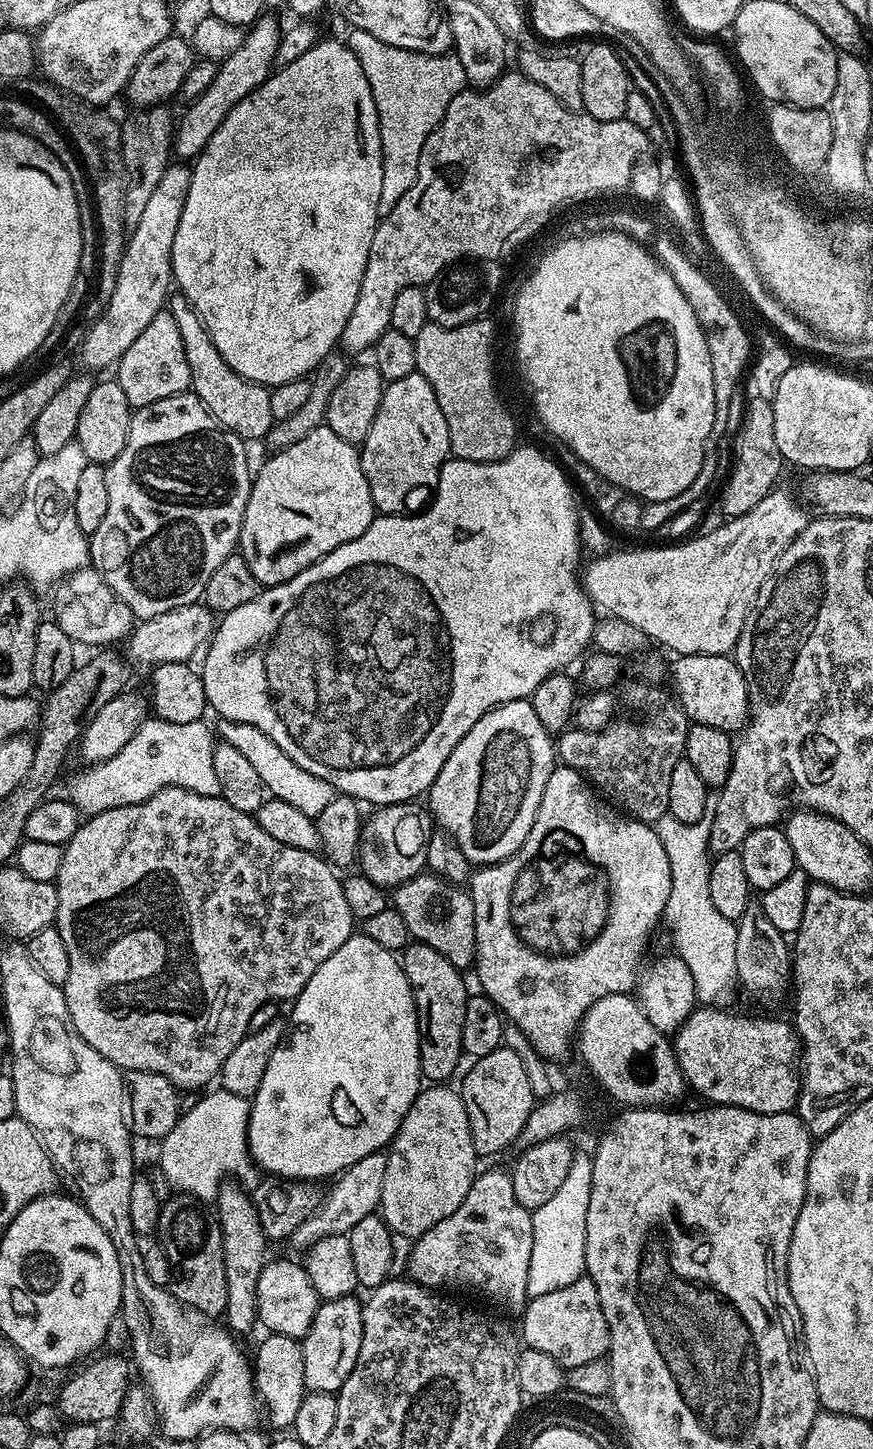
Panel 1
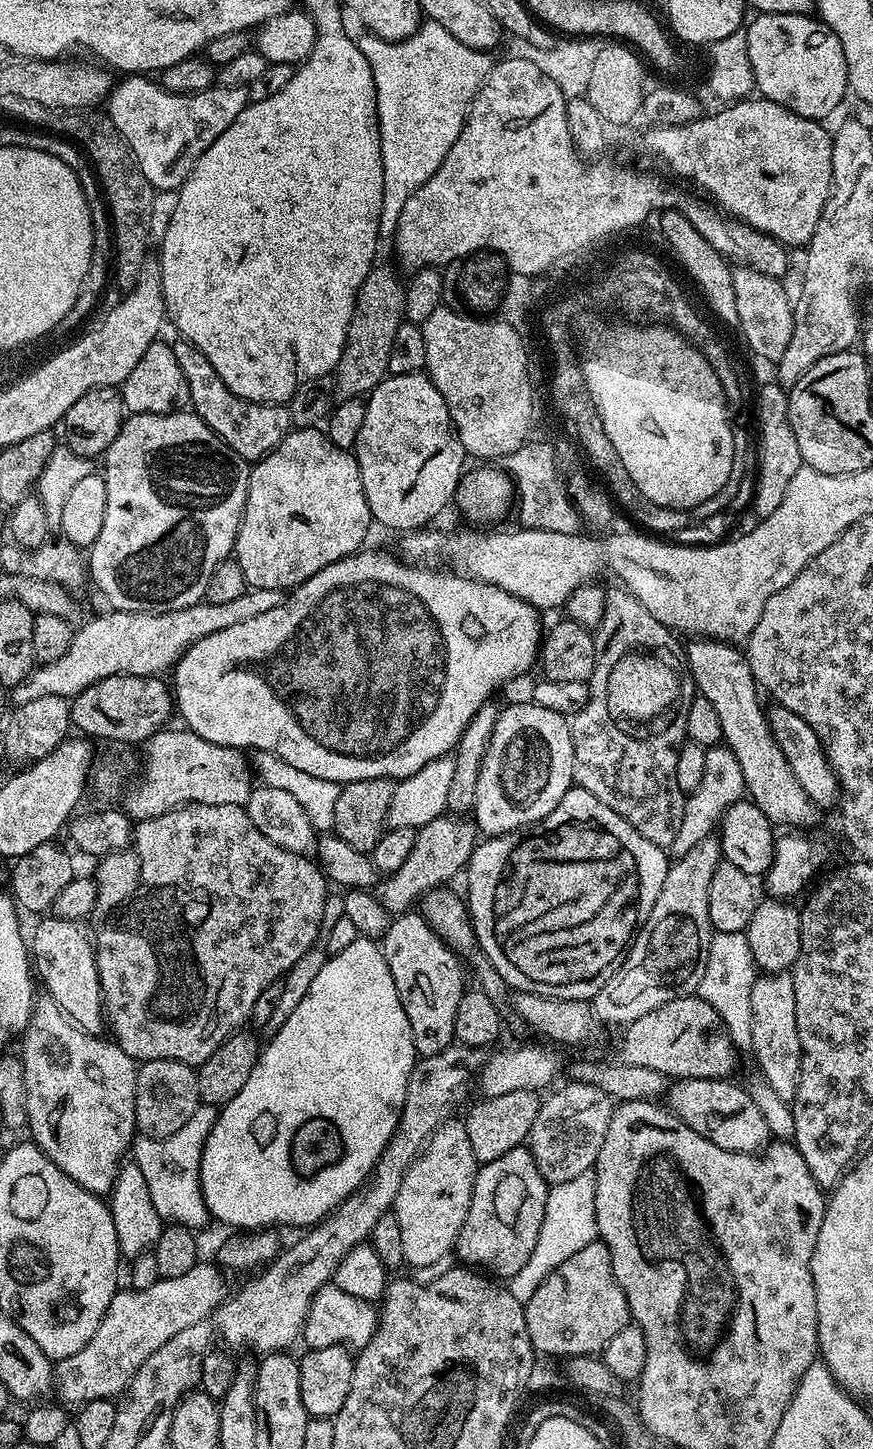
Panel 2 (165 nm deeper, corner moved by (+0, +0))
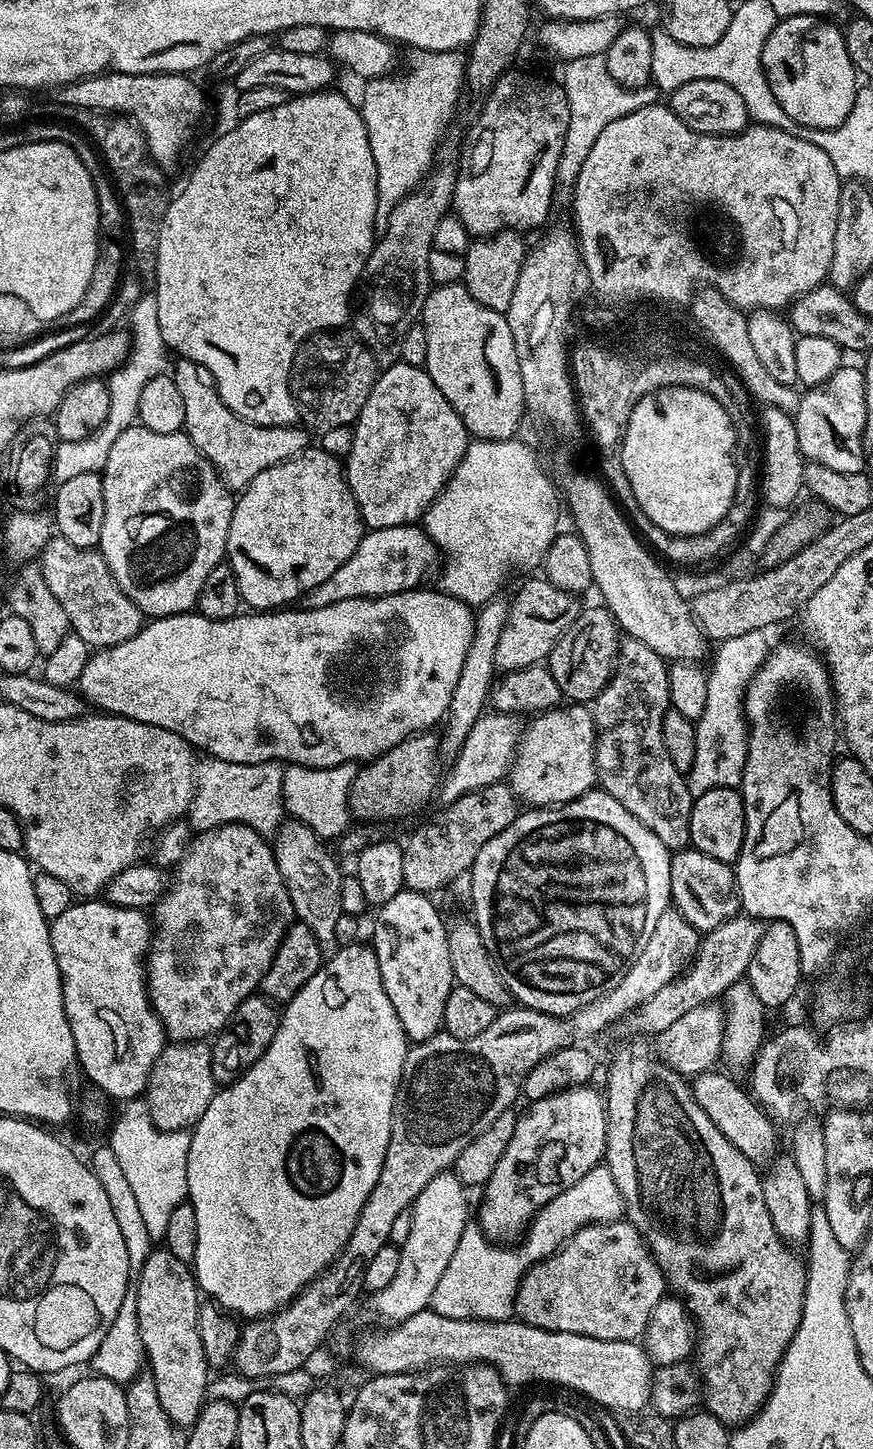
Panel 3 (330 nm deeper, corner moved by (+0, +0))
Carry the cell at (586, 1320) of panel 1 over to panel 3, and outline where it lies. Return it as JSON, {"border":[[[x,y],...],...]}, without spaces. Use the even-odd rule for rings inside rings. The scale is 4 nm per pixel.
{"border":[[[621,1218],[611,1220],[605,1224],[587,1224],[582,1230],[578,1230],[569,1238],[564,1247],[548,1256],[544,1260],[539,1260],[536,1265],[527,1272],[520,1280],[520,1289],[516,1292],[516,1311],[515,1315],[523,1320],[525,1324],[541,1328],[542,1330],[550,1330],[551,1332],[565,1332],[566,1334],[582,1334],[590,1338],[602,1338],[603,1340],[631,1340],[639,1341],[643,1337],[646,1326],[650,1322],[650,1318],[654,1314],[654,1310],[660,1304],[660,1301],[666,1296],[666,1281],[664,1271],[658,1266],[658,1262],[652,1257],[652,1251],[645,1244],[642,1234],[638,1234],[638,1230],[627,1219]]]}

